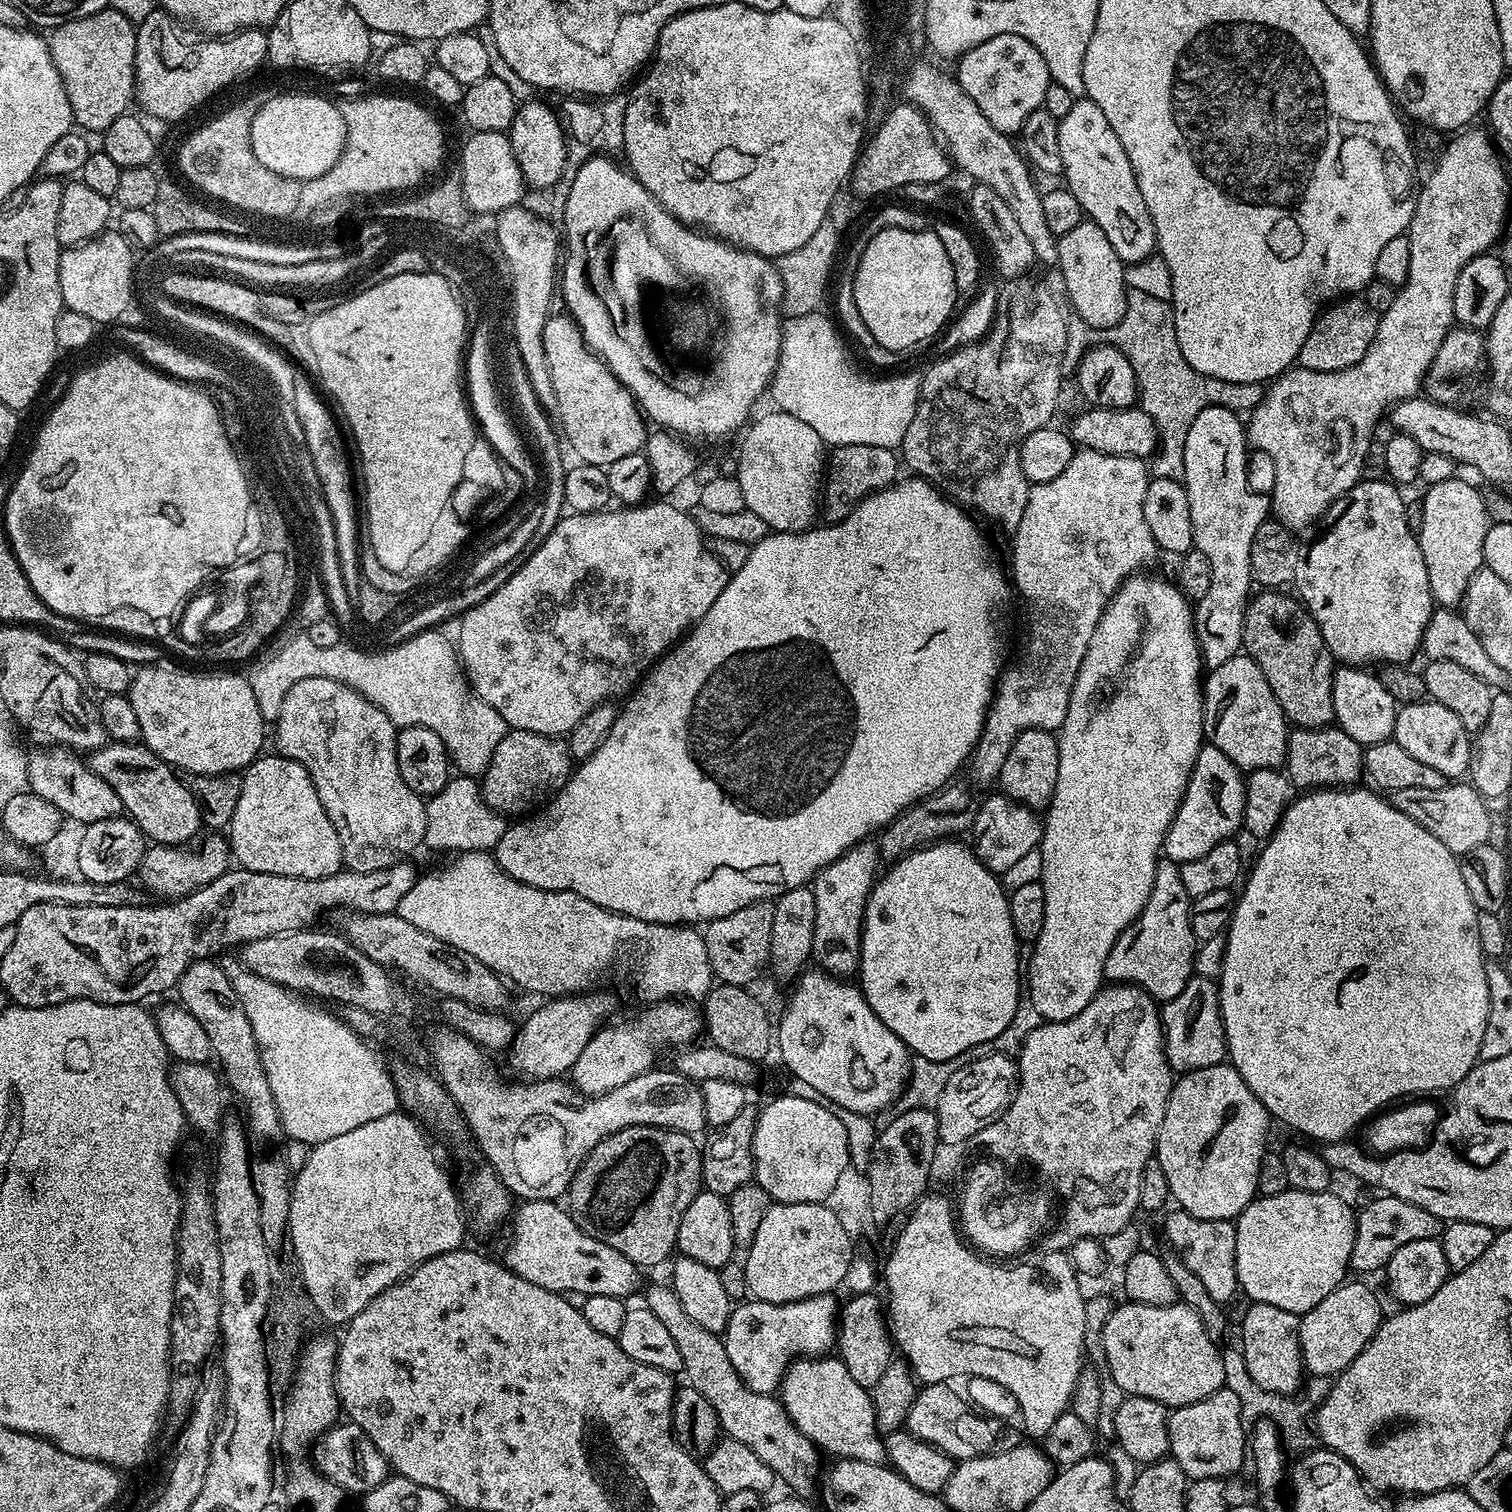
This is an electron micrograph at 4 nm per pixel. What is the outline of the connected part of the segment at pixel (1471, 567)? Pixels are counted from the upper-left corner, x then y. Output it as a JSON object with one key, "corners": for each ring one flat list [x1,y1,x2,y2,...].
{"corners":[[1453,478,1427,485,1424,509,1420,512,1418,539,1426,562,1426,578,1430,578,1433,601,1439,607,1459,609,1464,595,1479,568,1484,567,1482,542,1486,542,1489,519,1480,488]]}

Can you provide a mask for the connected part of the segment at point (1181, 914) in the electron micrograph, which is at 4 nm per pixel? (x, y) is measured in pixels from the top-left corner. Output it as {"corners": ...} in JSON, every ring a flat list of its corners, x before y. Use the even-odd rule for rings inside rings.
{"corners":[[1167,858,1156,861,1154,886,1150,890,1150,898,1146,906,1138,914,1138,918,1114,942,1104,967,1105,977,1118,984,1133,984,1146,994,1150,994,1157,1002,1167,1002,1178,998,1194,975,1193,960,1196,956,1198,942,1190,930,1190,910,1192,897,1186,894,1186,886,1182,886,1180,865]]}

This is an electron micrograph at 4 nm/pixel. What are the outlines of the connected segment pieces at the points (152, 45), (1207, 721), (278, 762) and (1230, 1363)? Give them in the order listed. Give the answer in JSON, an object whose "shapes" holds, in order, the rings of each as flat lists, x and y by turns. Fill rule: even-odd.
{"shapes":[[[154,10,150,18,146,18,136,30,136,95,137,105,141,104,152,116,157,116,160,122,179,121,191,117,199,104,207,102,211,96,216,96,227,84,235,82,239,76,252,72,260,63,268,60,268,34,258,28,245,28,242,32,234,32,223,38,204,38,201,44,187,44,180,40,176,33,177,25,173,17,163,10]],[[1237,654,1203,677,1204,739,1222,750,1241,770,1280,768,1286,758,1290,722,1285,718,1266,674,1247,654]],[[279,754,271,755,261,755,243,769,238,806,234,806,234,818,226,832,235,863,241,868,262,874,301,876,307,880,333,876,341,871,344,863,340,835,338,830,334,830,322,801,318,798,318,790,314,790,314,782,306,766]],[[1239,1347,1224,1348,1222,1355,1224,1357,1224,1387,1234,1390,1234,1394,1238,1394,1240,1405,1244,1411,1245,1417,1248,1418,1267,1418,1276,1423,1276,1428,1280,1432,1280,1438,1285,1449,1293,1448,1296,1454,1303,1454,1313,1447,1314,1432,1304,1421,1304,1415,1309,1415,1310,1405,1315,1406,1323,1402,1326,1394,1332,1389,1332,1380,1326,1376,1312,1376,1307,1381,1306,1392,1308,1388,1308,1404,1304,1400,1296,1400,1295,1395,1279,1396,1277,1392,1267,1392,1262,1390,1262,1386,1258,1386,1254,1382,1254,1378,1250,1378,1250,1374,1246,1370,1246,1362,1244,1361,1243,1351],[1309,1383,1309,1384,1308,1384],[1313,1440,1313,1441,1312,1441]]]}

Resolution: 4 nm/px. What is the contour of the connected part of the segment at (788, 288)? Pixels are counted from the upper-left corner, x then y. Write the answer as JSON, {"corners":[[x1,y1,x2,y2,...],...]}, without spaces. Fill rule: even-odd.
{"corners":[[848,186,840,188,838,193,834,194,834,200,834,204,827,211,827,216,822,218,822,223,818,226,818,230,814,232,813,237,798,250,777,257,776,265,779,276,783,280,785,295,782,306,789,317,819,311,822,306,820,304,826,296,830,272,842,238,842,230,846,229,855,218,858,208,857,203,859,203,854,191]]}

